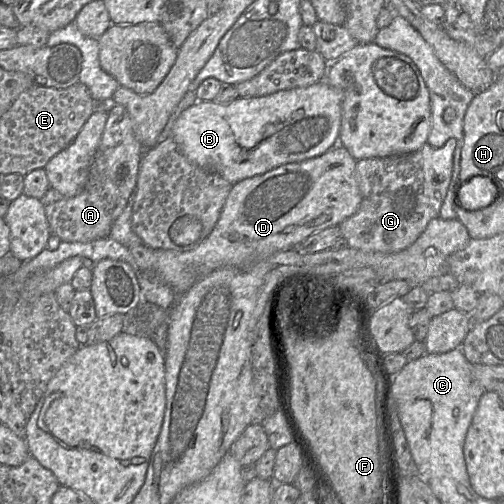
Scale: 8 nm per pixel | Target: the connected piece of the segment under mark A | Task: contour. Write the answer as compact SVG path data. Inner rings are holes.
M115 105L95 152L84 189L74 197L65 197L49 187L40 199L52 240L58 242L91 242L109 237L113 223L126 207L135 191L138 168L144 149L137 140L130 116L122 105Z

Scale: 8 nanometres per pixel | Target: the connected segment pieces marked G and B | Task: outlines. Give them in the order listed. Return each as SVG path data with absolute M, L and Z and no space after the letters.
M449 139L442 148L433 148L426 143L410 154L358 160L356 178L362 201L357 212L338 225L349 247L366 252L396 253L411 246L428 223L440 215L441 205L451 182L455 148L456 140Z
M323 80L305 88L281 90L266 96L239 97L227 105L197 101L174 121L170 136L190 162L235 184L284 164L321 156L335 147L339 142L342 100L342 92Z

